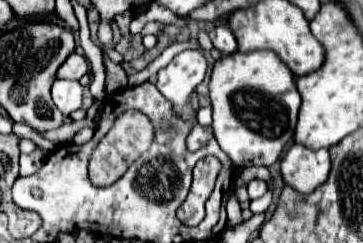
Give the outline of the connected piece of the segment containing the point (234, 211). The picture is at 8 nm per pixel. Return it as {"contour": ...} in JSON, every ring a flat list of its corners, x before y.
{"contour":[[230,188,230,192,228,192,226,210,228,210,228,220,232,220,234,226,242,222,242,218,240,218,240,202,238,202,238,198,236,198,236,188]]}

